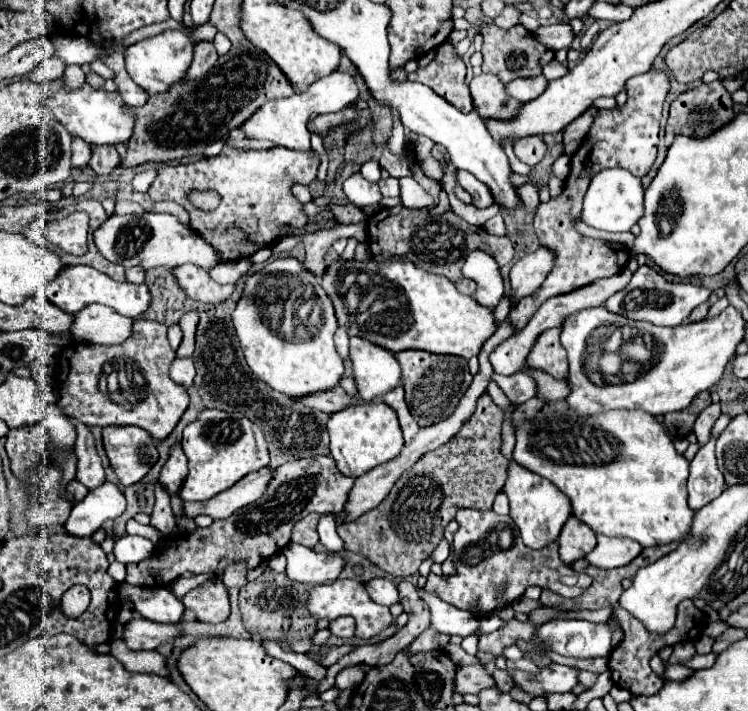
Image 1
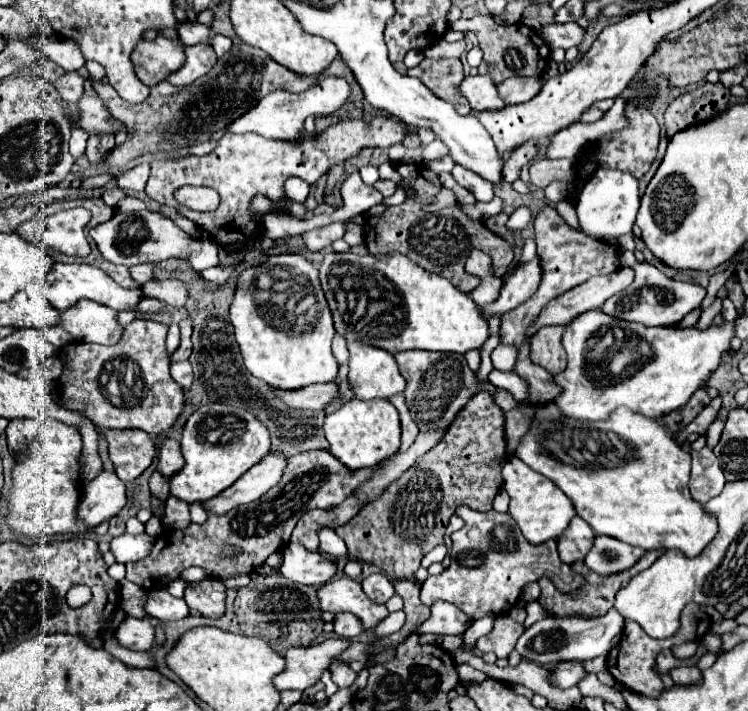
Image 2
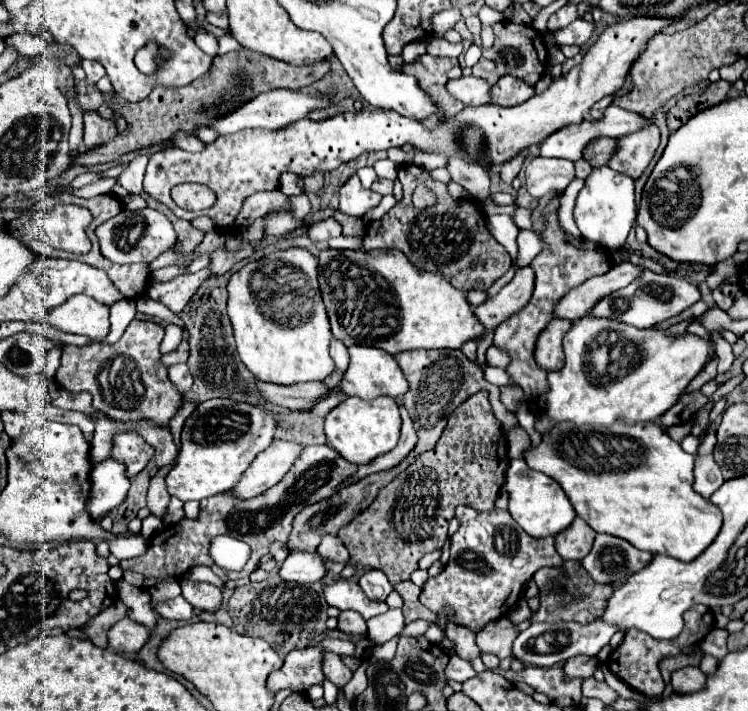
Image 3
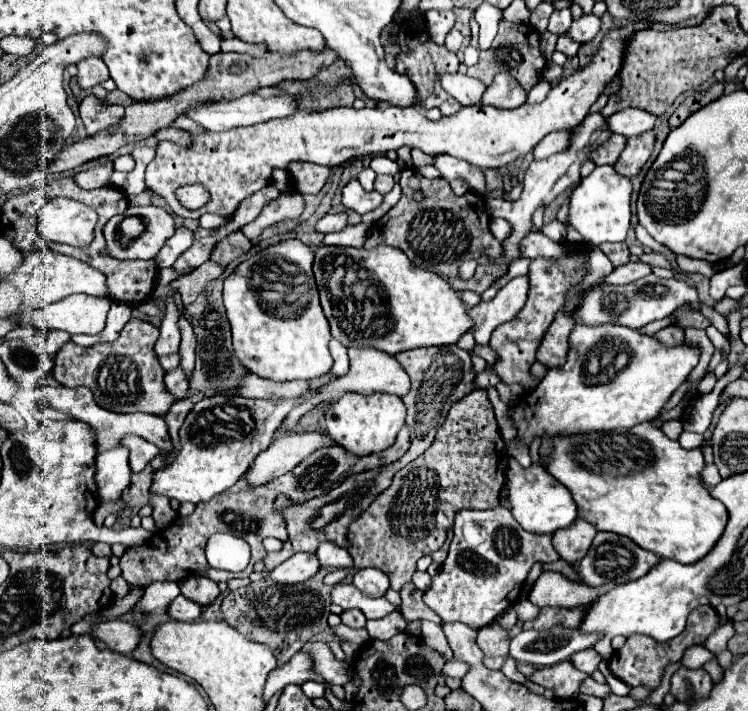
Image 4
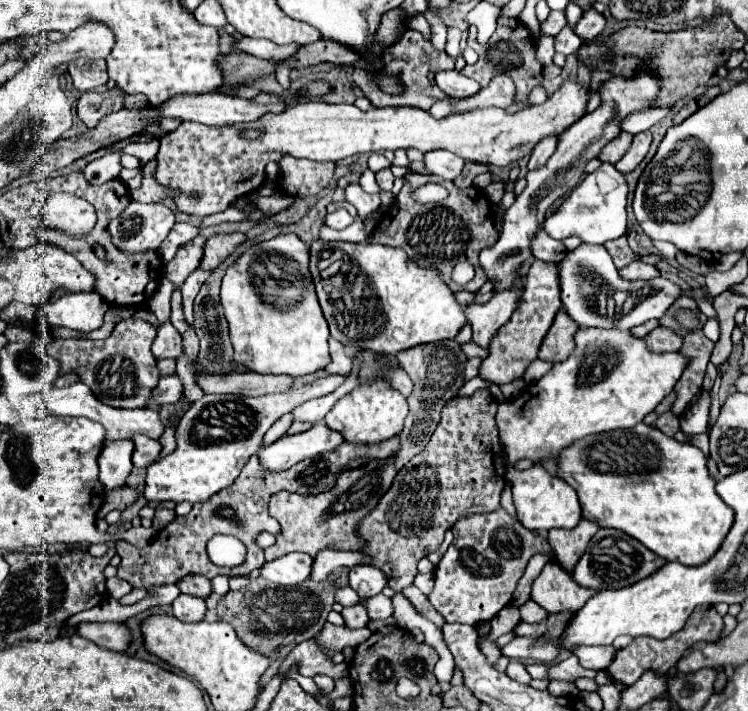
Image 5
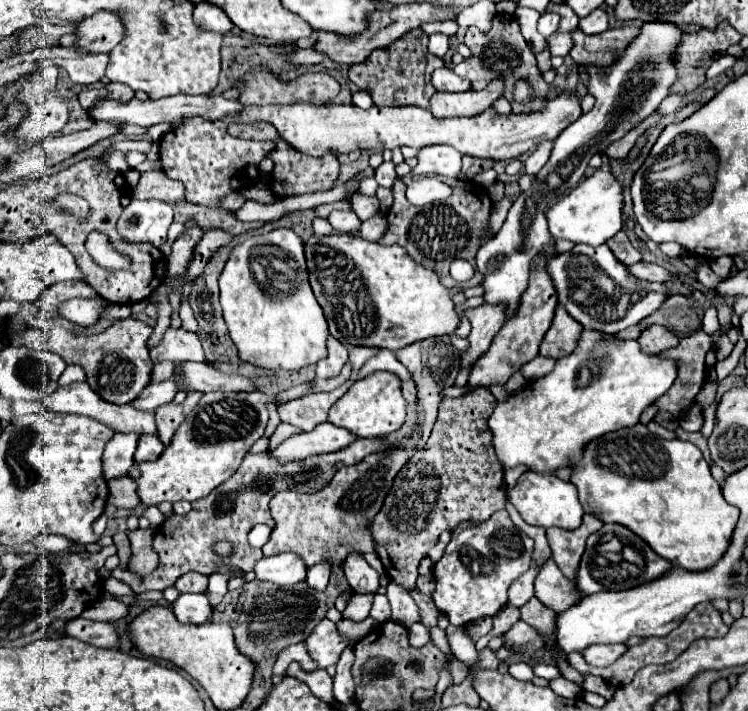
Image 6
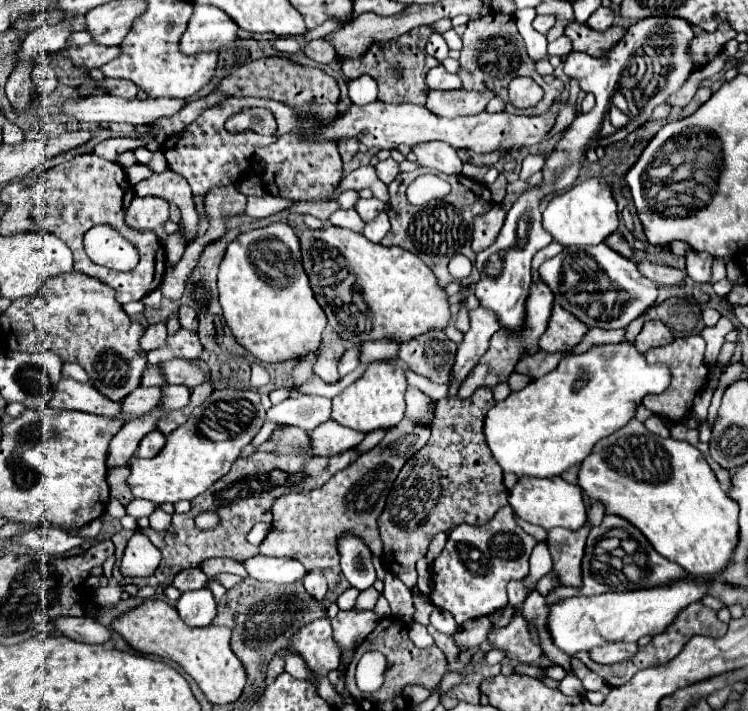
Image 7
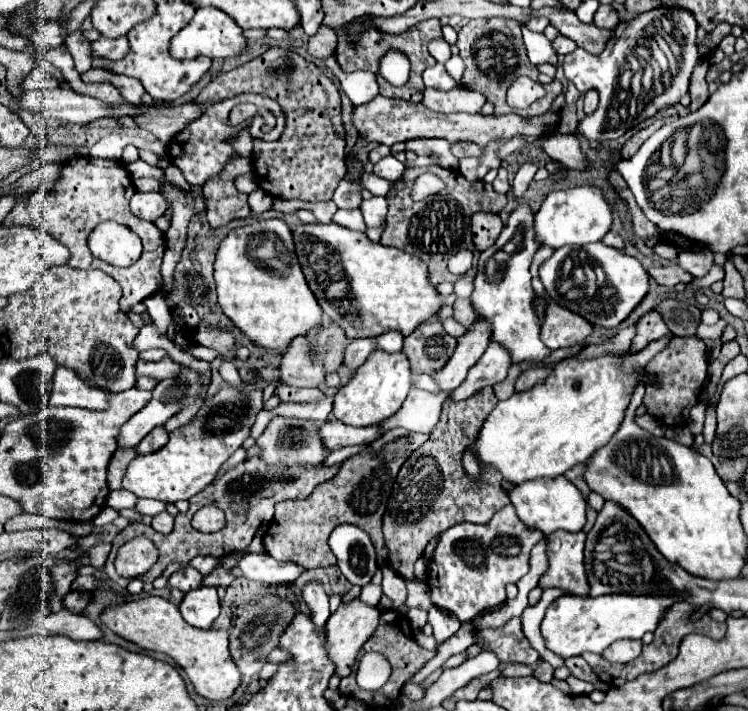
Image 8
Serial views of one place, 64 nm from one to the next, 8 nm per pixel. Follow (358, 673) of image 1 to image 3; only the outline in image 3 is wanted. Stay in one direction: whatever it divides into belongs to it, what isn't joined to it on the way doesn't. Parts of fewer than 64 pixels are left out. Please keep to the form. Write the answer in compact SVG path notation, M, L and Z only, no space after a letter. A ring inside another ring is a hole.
M326 652L326 654L324 654L322 668L324 668L326 678L328 678L336 688L344 688L344 686L350 682L350 678L352 678L352 670L350 670L350 668L342 662L342 658L336 656L336 654Z

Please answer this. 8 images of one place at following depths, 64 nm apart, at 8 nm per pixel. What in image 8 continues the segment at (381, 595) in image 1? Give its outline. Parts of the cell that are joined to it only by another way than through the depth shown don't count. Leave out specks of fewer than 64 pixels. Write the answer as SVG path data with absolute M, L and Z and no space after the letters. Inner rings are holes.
M342 524L330 536L330 548L338 558L338 568L350 584L366 586L376 572L376 552L366 532L354 524Z

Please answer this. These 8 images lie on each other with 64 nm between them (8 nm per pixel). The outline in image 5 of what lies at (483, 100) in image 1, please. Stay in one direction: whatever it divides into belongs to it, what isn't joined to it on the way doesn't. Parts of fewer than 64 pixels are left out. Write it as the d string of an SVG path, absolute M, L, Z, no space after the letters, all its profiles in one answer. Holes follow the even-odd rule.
M456 70L438 72L436 84L440 86L440 90L444 90L452 98L468 98L468 96L474 96L476 92L480 92L480 84L476 80L466 78L464 74L460 74Z

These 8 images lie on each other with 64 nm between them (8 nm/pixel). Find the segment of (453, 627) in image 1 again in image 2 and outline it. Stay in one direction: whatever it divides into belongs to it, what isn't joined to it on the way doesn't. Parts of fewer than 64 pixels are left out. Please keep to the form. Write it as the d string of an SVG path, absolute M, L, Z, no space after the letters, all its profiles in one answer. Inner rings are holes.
M438 600L430 606L432 614L430 618L418 628L418 634L426 634L426 632L432 632L432 634L440 634L440 636L446 636L446 634L464 634L472 620L462 612L458 610L454 604L450 602L444 602L444 600Z

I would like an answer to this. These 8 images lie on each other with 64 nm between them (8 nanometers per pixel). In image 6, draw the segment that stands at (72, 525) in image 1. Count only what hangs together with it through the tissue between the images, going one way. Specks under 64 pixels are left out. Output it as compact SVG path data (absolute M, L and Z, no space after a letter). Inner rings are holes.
M114 434L102 454L102 474L106 480L126 476L134 464L134 450L140 434Z

